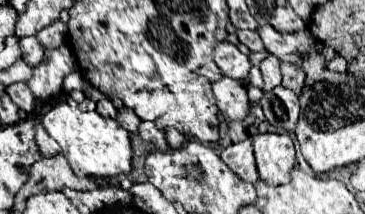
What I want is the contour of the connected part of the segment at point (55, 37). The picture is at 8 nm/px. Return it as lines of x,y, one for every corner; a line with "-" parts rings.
58,20
58,22
46,26
44,30
40,30
36,34
36,38
46,48
58,48
58,46
66,44
66,40
68,40
68,26
62,20

